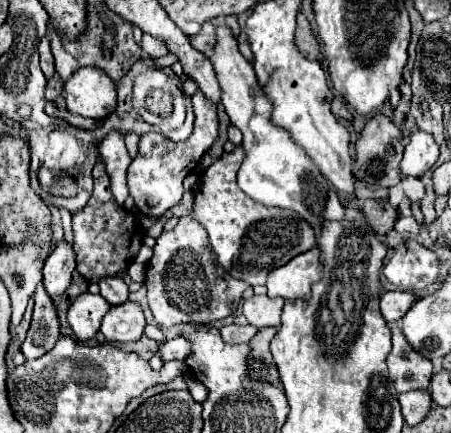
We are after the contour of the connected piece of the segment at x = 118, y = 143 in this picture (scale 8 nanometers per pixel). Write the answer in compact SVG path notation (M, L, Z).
M110 130L106 138L98 142L98 154L106 164L106 170L110 172L110 186L116 202L124 206L124 200L128 198L128 188L126 188L126 168L132 162L124 136L118 130Z

